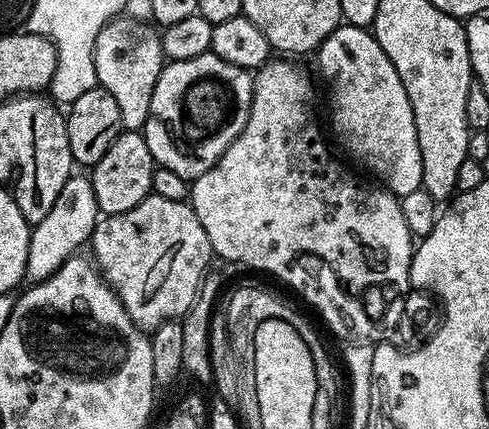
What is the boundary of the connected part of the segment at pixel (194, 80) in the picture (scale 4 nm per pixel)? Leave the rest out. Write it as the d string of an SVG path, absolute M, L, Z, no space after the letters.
M211 50L198 58L165 63L164 69L158 74L154 98L150 98L150 114L142 129L146 146L150 146L153 161L159 167L174 170L174 174L182 174L182 178L189 182L210 171L218 162L218 158L222 158L230 142L234 142L238 134L242 134L250 118L252 77L253 73L249 69L224 62Z

